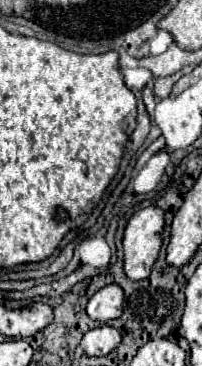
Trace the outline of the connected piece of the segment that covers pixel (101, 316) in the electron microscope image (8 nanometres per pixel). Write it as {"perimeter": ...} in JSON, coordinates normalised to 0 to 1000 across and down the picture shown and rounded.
{"perimeter":[[[540,776],[480,792],[431,825],[441,869],[480,880],[540,880],[589,869],[609,852],[609,792],[579,776]]]}

